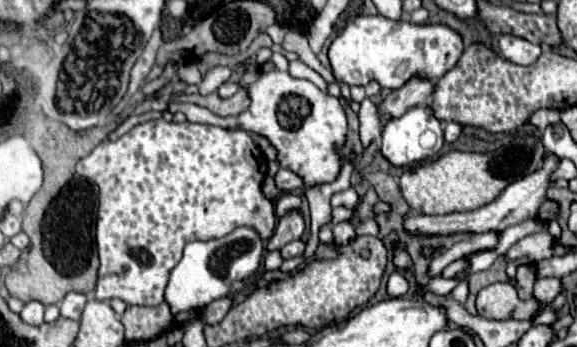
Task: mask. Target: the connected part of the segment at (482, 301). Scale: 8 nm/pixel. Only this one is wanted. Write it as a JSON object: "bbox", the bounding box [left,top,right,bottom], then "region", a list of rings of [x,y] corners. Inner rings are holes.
{"bbox":[477,283,507,319],"region":[[[493,283],[477,293],[477,311],[485,319],[507,319],[507,283]]]}

